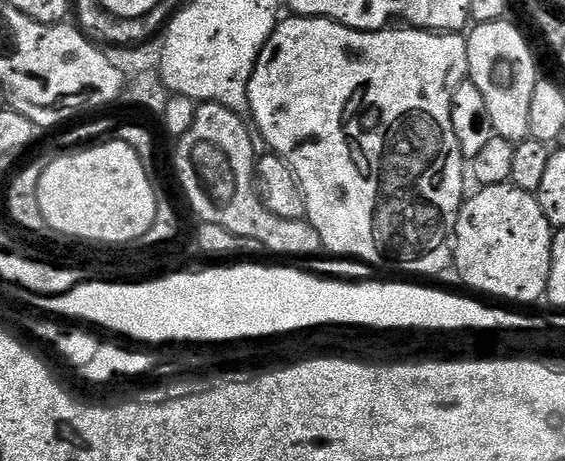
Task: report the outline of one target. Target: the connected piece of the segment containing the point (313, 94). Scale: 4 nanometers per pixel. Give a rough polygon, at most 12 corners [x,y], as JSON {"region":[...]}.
{"region":[[283,18],[249,118],[331,256],[452,263],[462,33]]}

